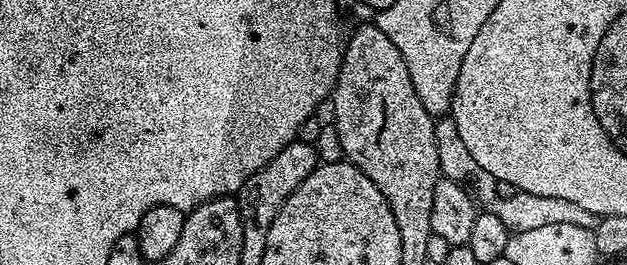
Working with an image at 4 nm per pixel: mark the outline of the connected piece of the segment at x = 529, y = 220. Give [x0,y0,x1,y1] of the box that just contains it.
[435,118,598,233]

